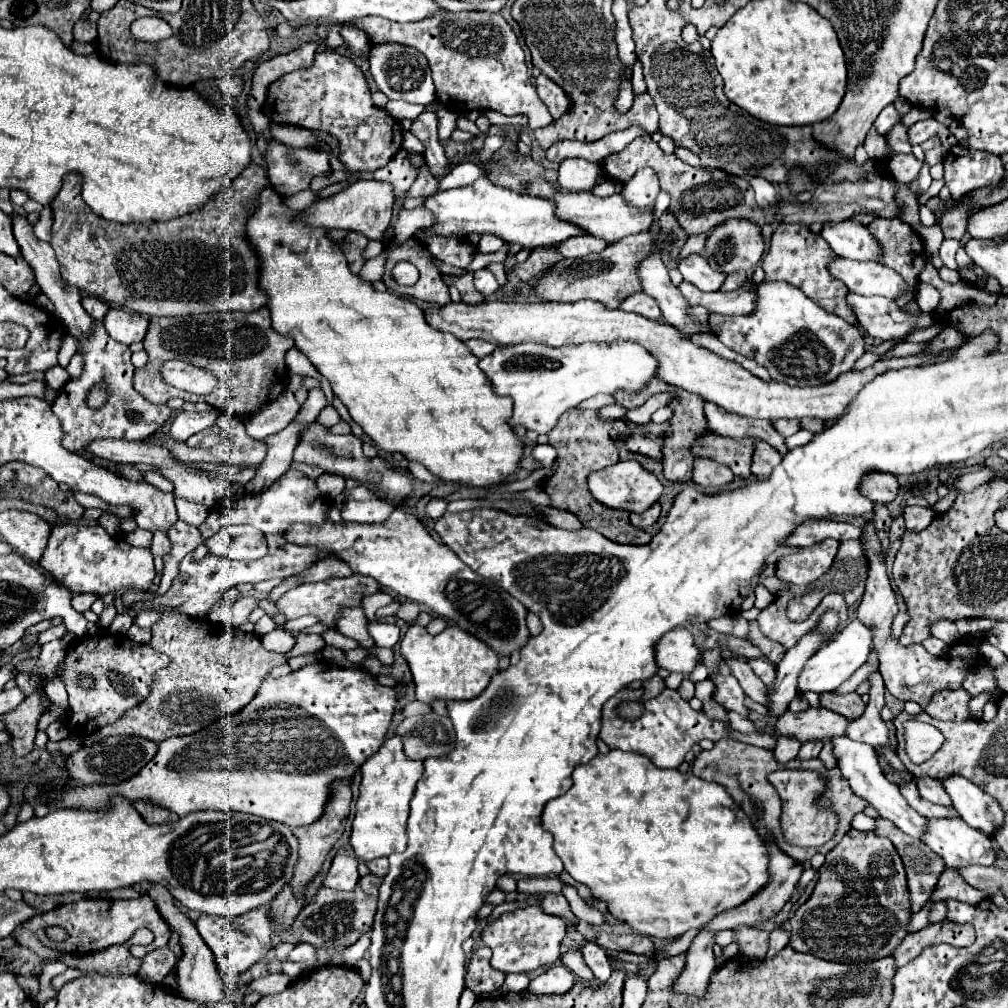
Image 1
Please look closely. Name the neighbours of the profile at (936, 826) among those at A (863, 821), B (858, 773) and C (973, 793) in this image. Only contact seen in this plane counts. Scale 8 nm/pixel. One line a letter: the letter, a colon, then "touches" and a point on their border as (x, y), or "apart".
A: apart
B: touches (925, 828)
C: touches (976, 829)

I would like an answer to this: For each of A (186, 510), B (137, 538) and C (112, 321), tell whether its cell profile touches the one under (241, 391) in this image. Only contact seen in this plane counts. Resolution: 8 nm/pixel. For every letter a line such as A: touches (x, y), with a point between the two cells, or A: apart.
A: apart
B: apart
C: touches (146, 330)

